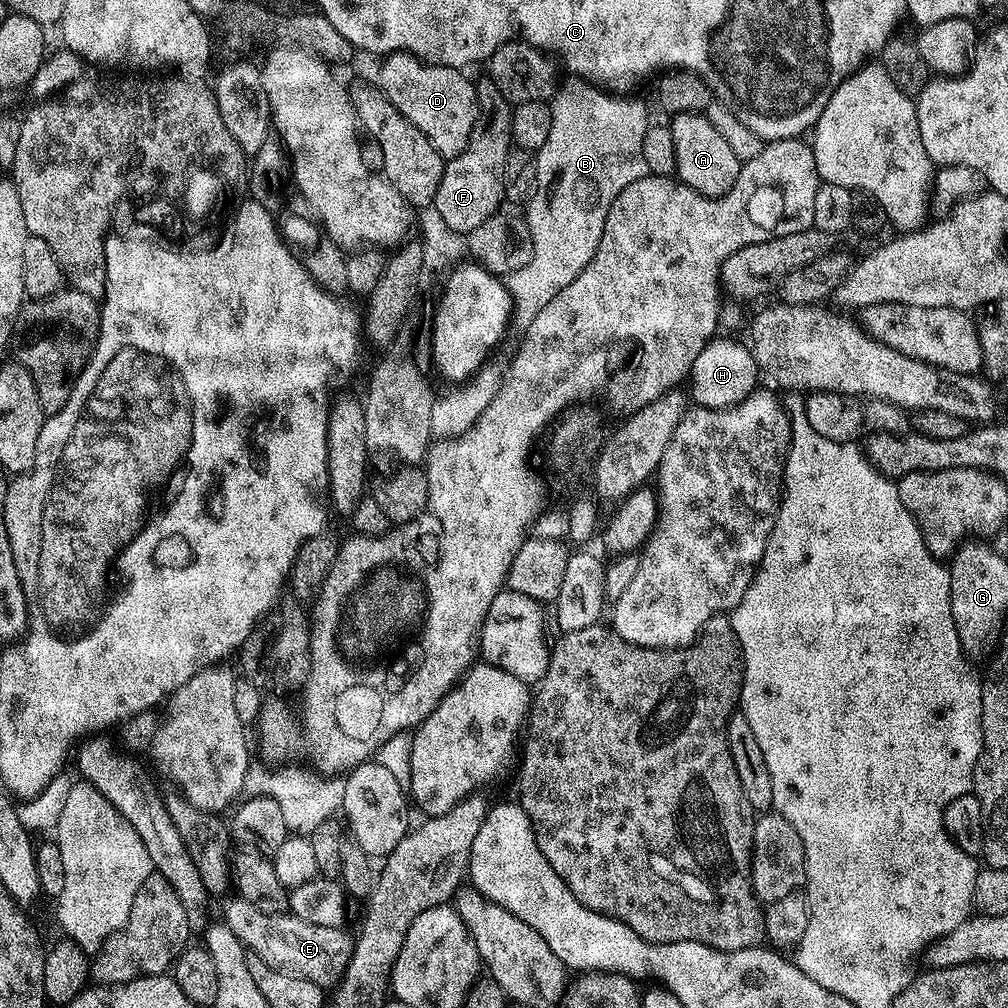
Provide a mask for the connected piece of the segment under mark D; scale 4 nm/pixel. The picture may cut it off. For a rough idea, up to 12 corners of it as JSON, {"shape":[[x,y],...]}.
{"shape":[[389,52],[378,83],[445,158],[478,118],[461,69]]}

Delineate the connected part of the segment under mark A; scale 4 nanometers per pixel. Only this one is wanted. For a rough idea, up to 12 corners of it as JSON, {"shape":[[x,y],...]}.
{"shape":[[704,112],[671,117],[676,176],[725,196],[740,173],[734,149]]}

